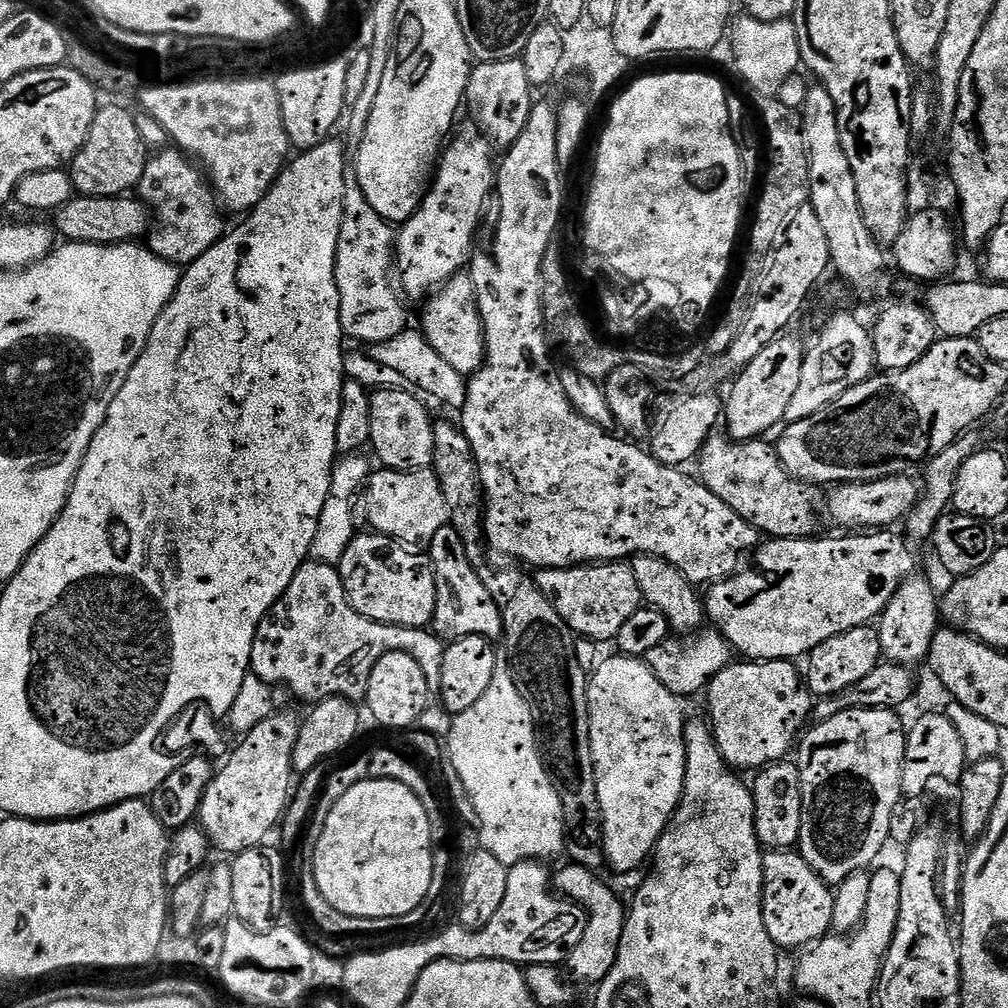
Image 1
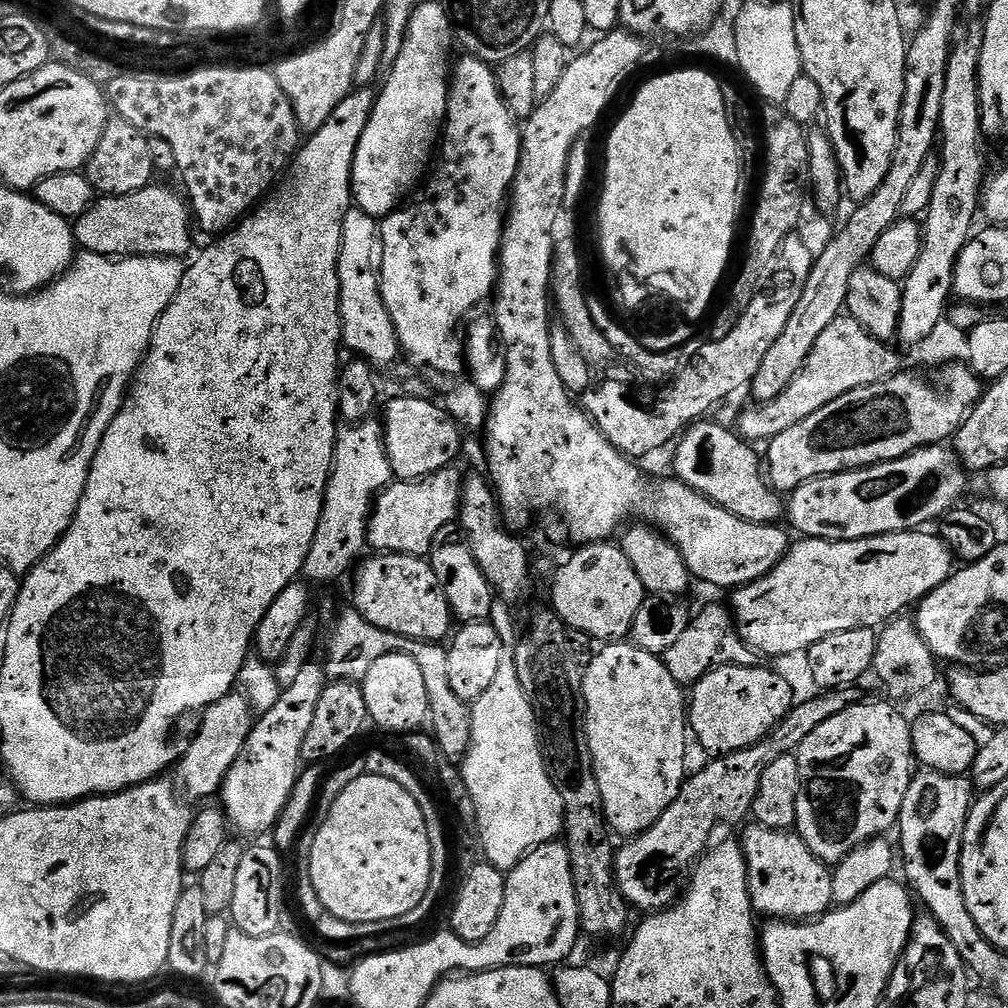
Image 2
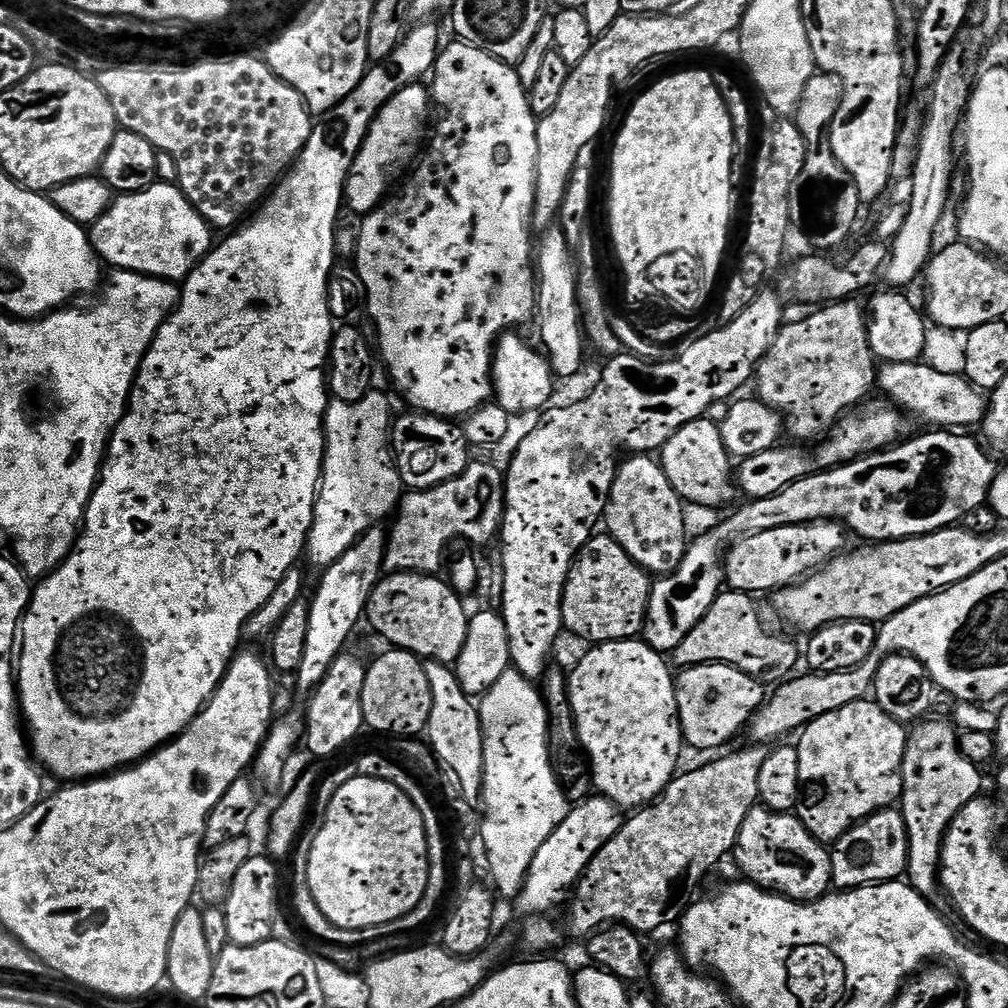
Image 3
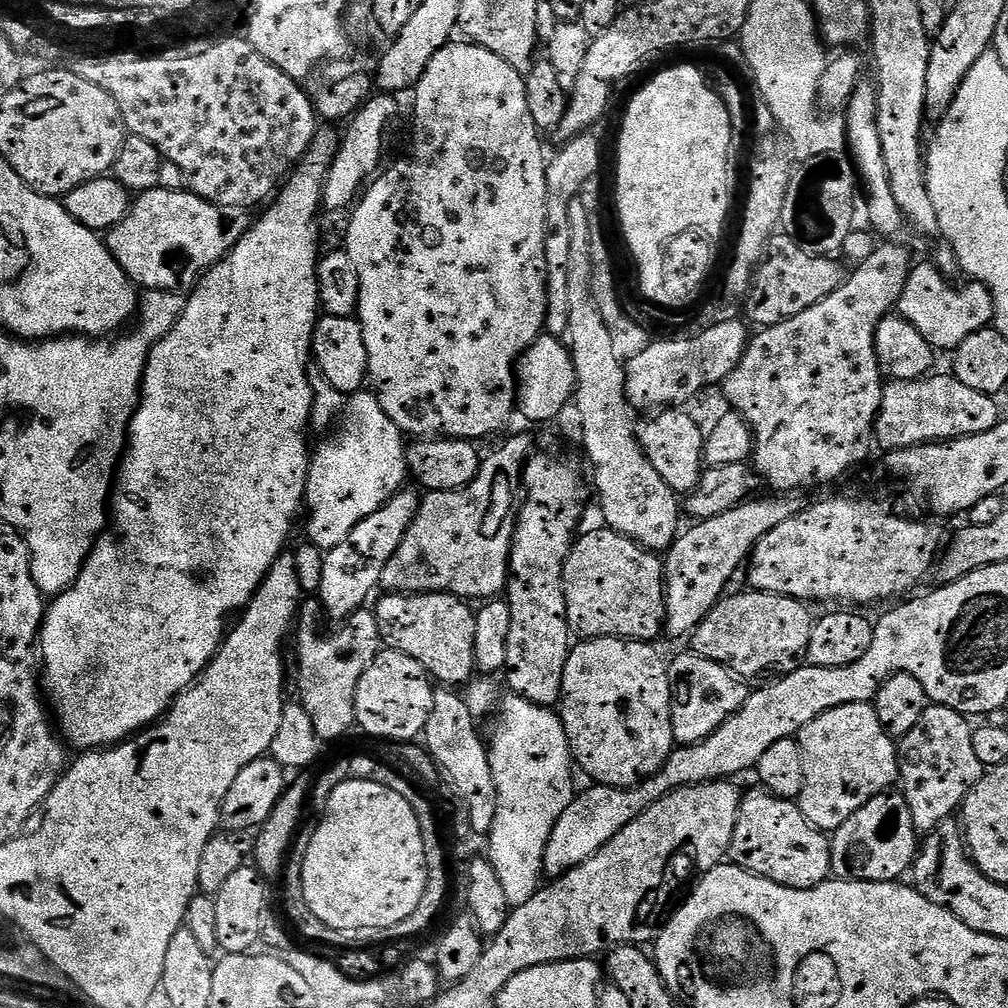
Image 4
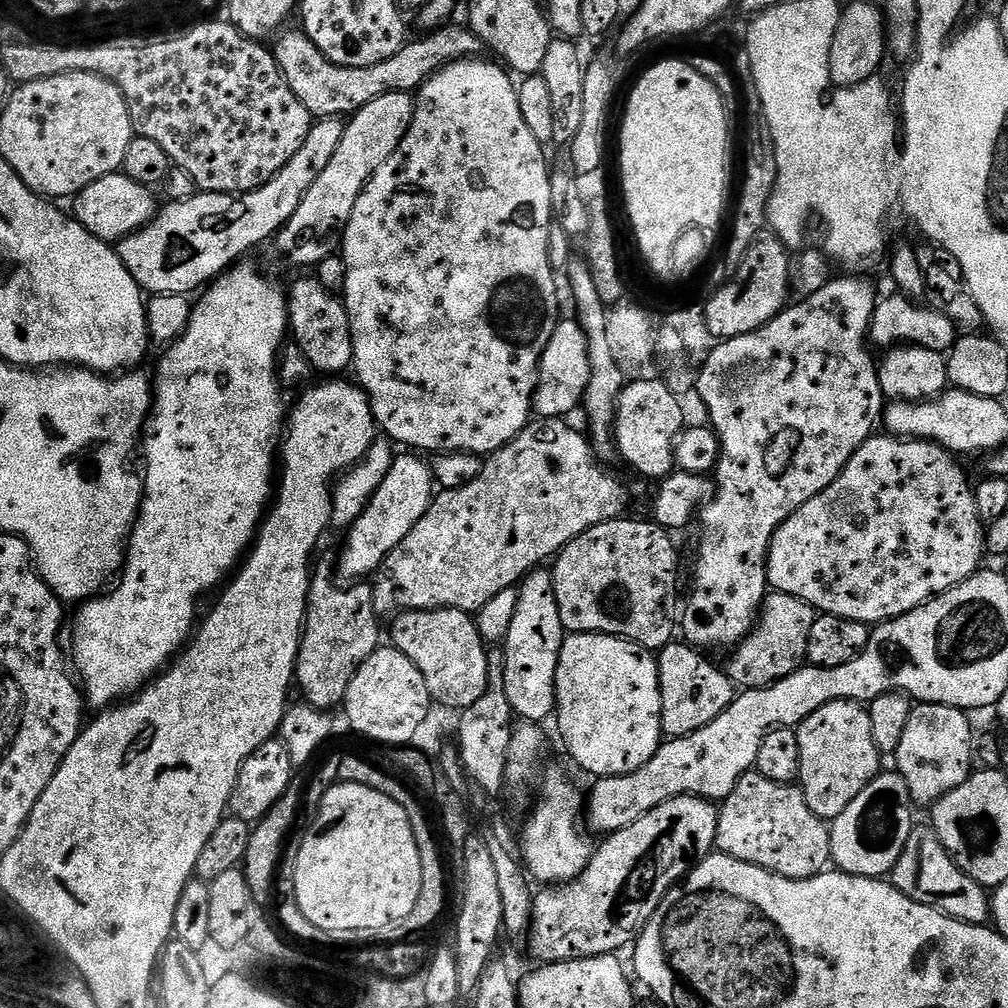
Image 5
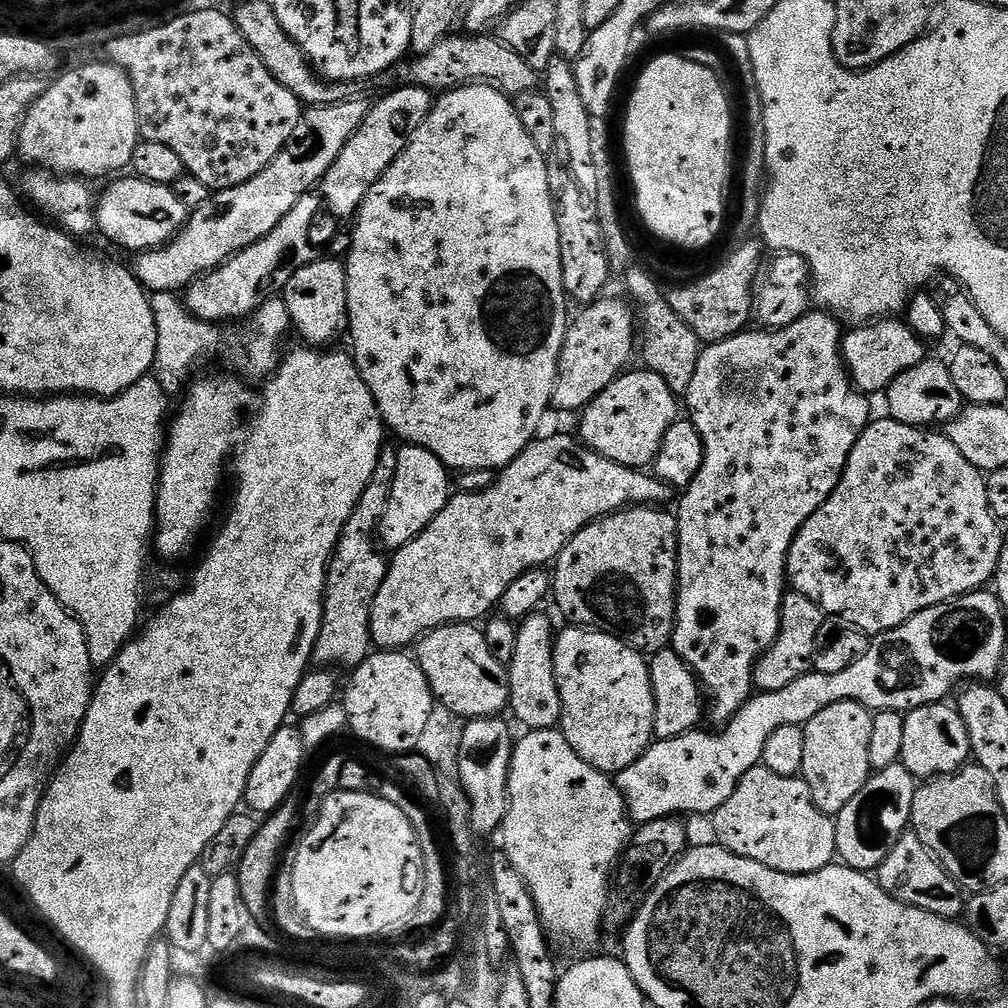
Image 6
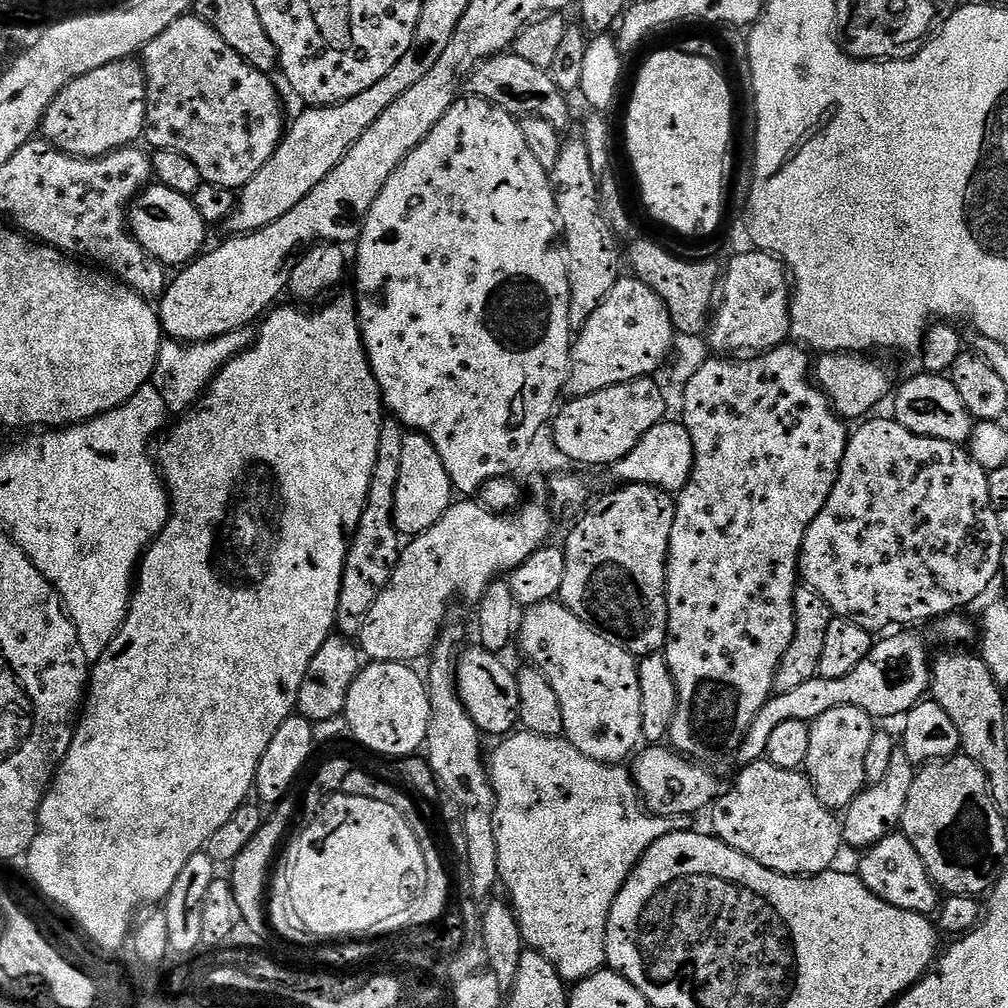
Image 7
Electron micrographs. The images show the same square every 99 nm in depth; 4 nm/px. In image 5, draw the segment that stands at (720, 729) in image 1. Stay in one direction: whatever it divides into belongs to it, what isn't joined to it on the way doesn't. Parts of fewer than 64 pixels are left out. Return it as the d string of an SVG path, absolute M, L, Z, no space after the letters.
M673 642L659 649L656 665L662 690L665 737L689 736L702 730L702 726L710 726L710 722L726 711L738 695L727 671L723 667L715 668L704 656L707 655L684 642Z

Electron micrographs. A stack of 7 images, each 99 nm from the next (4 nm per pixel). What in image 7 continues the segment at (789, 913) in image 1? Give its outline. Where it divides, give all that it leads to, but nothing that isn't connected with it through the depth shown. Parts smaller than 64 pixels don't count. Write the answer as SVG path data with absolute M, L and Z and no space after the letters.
M767 758L763 760L755 760L752 764L744 764L741 772L737 774L736 781L732 784L732 789L725 791L715 804L711 805L712 812L712 828L717 840L720 840L726 846L730 846L734 850L738 850L742 854L746 854L750 858L754 858L754 862L758 862L762 866L766 866L770 870L774 870L783 876L816 876L819 872L829 871L833 867L832 864L836 860L836 855L842 849L842 824L838 819L837 813L831 808L822 806L822 802L818 802L818 794L814 790L814 786L809 782L807 775L800 770L782 770L778 766L774 766Z

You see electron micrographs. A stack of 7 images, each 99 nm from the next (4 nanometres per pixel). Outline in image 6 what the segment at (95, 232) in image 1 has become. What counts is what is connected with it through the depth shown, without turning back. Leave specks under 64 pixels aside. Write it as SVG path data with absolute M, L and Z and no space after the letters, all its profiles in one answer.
M353 98L337 104L317 104L305 107L300 113L298 130L294 130L290 142L286 142L286 146L280 151L278 158L274 158L274 162L270 162L270 166L266 170L262 170L262 174L258 174L250 182L242 182L242 186L234 186L215 193L211 200L189 215L187 224L170 243L139 253L135 257L136 264L134 263L136 279L149 293L179 293L181 290L187 289L188 285L203 276L204 273L212 272L242 249L249 248L254 242L266 238L266 234L270 234L270 230L274 230L274 226L278 226L278 222L282 222L282 218L286 218L286 214L290 214L290 210L294 210L296 203L319 184L320 179L326 174L326 170L330 170L330 166L334 166L334 158L338 158L338 154L342 154L342 146L346 146L346 142L350 142L350 138L356 133L358 126L362 126L370 104L369 101L360 99Z

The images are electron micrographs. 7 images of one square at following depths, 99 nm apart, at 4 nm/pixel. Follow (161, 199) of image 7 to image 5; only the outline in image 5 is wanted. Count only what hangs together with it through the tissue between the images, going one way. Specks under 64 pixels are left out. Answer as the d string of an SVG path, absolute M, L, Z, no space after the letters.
M123 171L112 172L108 176L98 178L98 182L90 182L90 186L86 186L74 197L74 219L86 230L90 230L94 238L119 242L138 229L145 228L155 218L158 203L156 204L152 195L153 189L134 182L134 178L125 176Z

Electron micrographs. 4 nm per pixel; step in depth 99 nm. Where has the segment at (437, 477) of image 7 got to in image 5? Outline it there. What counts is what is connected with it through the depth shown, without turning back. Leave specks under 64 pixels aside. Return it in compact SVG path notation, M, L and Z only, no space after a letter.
M396 454L386 478L370 498L364 512L347 529L344 549L338 559L338 576L344 582L364 582L380 569L381 562L418 526L422 514L430 510L438 485L432 475L432 465L420 454Z

